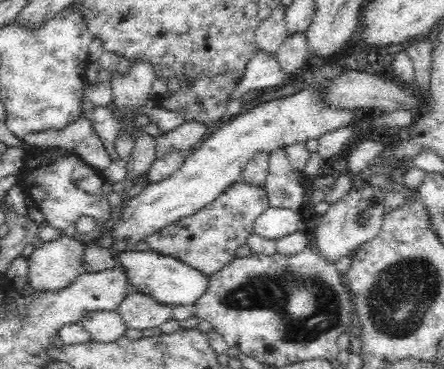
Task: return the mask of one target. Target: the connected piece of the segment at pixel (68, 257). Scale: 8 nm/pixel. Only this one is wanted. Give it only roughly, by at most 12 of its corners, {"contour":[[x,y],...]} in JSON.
{"contour":[[71,237],[43,243],[27,257],[26,283],[65,289],[83,269]]}

